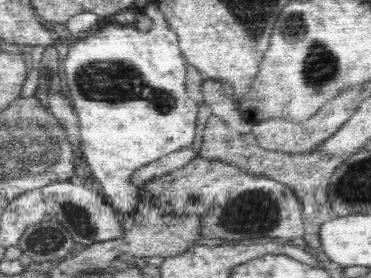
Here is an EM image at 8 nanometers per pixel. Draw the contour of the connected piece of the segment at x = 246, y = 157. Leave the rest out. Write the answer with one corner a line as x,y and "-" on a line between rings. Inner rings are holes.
213,114
205,124
198,155
204,159
215,159
235,165
250,175
261,175
291,187
303,206
304,238
308,247
319,251
321,247
320,227
335,216
326,193
326,183
328,183
328,177
332,177
332,173
346,161
346,156
328,156
320,152
292,155
291,153
268,151
259,146
252,133
240,133

